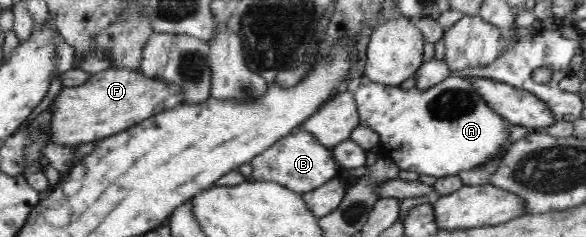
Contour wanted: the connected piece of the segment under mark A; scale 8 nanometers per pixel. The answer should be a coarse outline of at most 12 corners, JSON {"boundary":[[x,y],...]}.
{"boundary":[[451,73],[423,91],[349,79],[377,155],[438,178],[496,158],[512,124]]}

